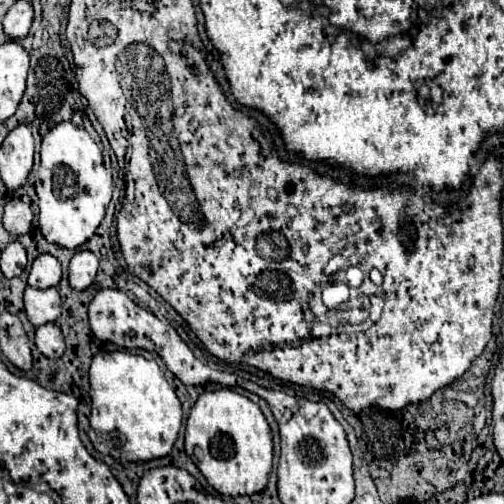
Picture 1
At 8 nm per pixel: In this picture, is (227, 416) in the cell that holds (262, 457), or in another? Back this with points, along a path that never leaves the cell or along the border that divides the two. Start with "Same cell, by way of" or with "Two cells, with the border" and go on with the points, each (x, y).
Same cell, by way of (254, 438)

